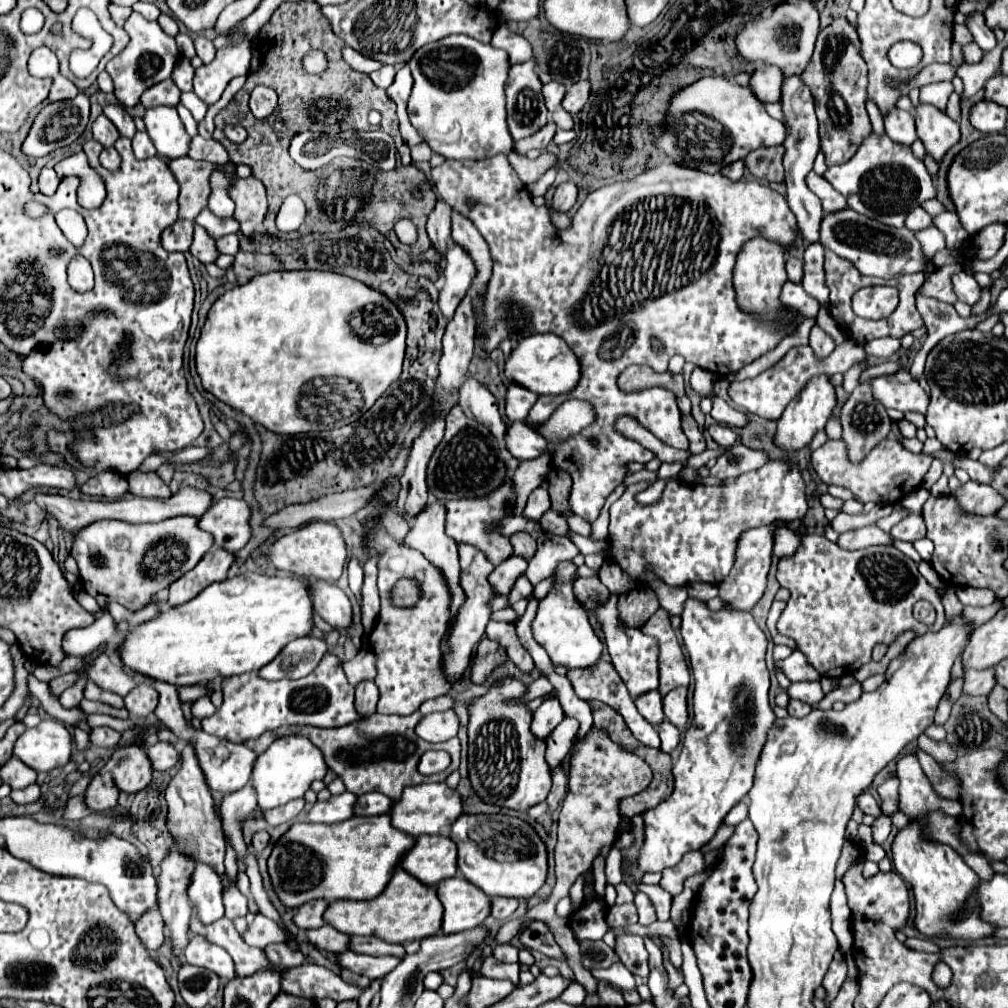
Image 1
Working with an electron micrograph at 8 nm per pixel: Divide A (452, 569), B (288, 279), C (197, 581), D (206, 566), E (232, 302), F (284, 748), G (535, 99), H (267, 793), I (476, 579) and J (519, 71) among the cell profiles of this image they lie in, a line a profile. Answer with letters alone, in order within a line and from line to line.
A
B E
C D
F H
G J
I

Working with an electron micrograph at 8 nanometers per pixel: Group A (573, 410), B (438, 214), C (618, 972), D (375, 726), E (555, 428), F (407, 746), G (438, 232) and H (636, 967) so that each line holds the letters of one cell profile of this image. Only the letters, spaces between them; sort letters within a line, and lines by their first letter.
A E
B G
C
D F
H

